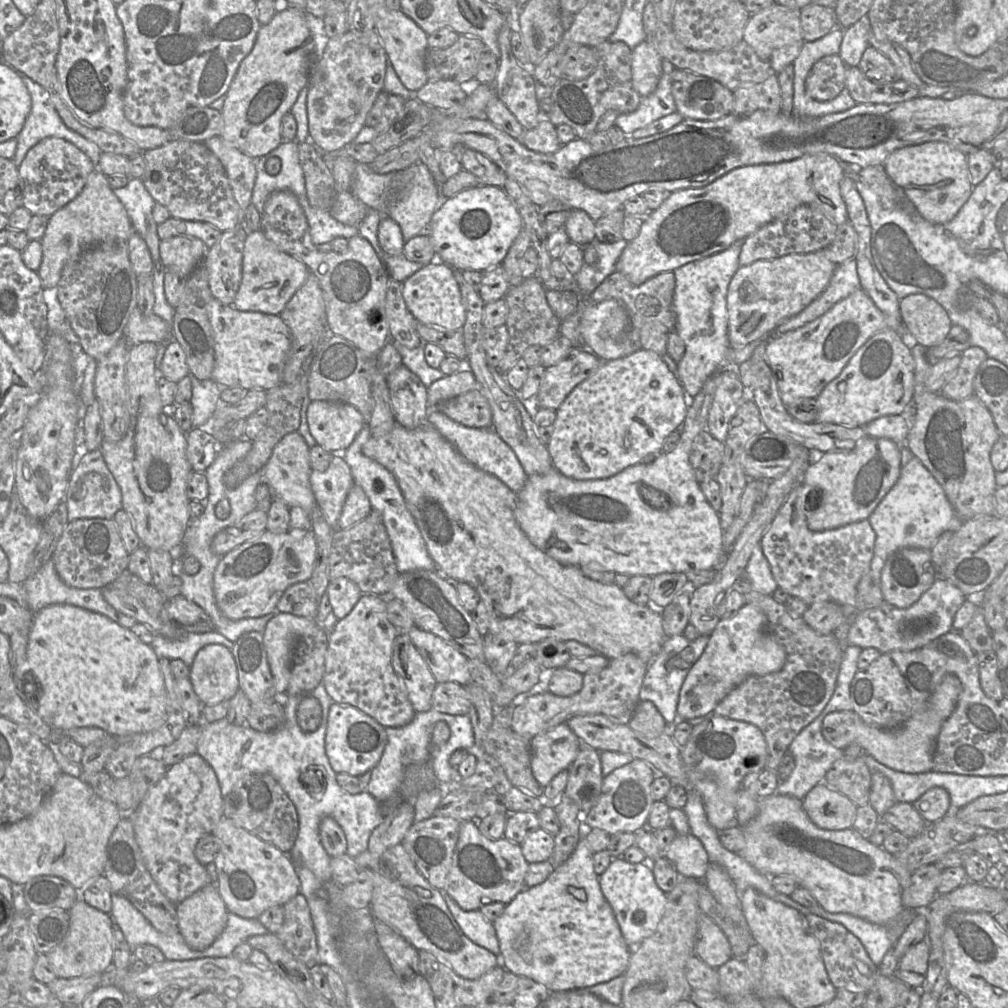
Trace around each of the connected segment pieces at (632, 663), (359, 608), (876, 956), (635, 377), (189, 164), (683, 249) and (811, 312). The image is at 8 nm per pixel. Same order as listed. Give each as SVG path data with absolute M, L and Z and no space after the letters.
M633 653L610 659L608 666L600 672L583 674L581 690L567 697L554 695L539 686L516 701L512 727L516 733L532 740L539 733L565 723L574 716L601 714L616 724L627 725L640 701L639 693L649 664Z
M363 594L351 612L338 620L328 637L325 655L325 672L322 679L326 692L338 704L349 704L374 718L386 727L402 727L414 718L414 710L407 694L405 684L392 666L393 643L399 630L391 624L386 612L387 596Z
M793 901L793 908L804 916L812 913L843 925L860 940L877 967L916 916L914 909L905 908L888 925L878 925L847 913L829 913L820 905L808 908Z
M637 349L632 354L610 361L602 361L600 367L586 380L577 385L566 397L560 407L556 410L554 430L547 448L552 465L562 475L575 480L606 479L623 471L627 467L641 462L650 462L662 453L662 445L665 439L682 427L688 407L685 400L685 392L677 377L669 370L662 357L651 351Z
M171 140L158 148L142 151L142 156L145 161L145 171L141 180L154 201L165 206L172 218L205 222L221 233L243 225L243 215L234 198L225 169L204 143Z
M818 153L787 162L739 167L704 187L672 192L659 208L644 217L639 234L627 243L617 261L616 271L632 284L641 285L660 273L673 272L687 263L724 251L736 241L746 239L762 226L786 216L801 205L819 210L840 226L848 221L846 205L840 192L840 182L845 175L836 157Z
M851 259L839 266L825 290L802 312L789 318L770 335L781 335L796 330L828 312L835 304L861 289L856 261Z

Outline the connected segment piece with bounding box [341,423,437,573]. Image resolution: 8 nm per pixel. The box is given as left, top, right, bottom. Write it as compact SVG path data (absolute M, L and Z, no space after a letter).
M366 423L351 445L341 452L342 457L351 470L354 484L360 486L364 490L369 498L372 509L381 513L383 523L392 545L398 572L405 573L414 570L437 570L435 562L427 551L425 541L415 519L406 506L396 478L380 463L363 454L362 447L370 436L369 426L368 423Z

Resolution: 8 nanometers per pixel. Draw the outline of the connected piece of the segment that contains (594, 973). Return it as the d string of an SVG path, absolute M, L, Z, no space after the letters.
M584 836L581 837L570 857L556 867L543 883L534 887L525 888L518 893L509 904L506 904L503 913L493 922L499 941L500 962L506 971L512 972L519 977L528 977L541 983L545 985L550 992L589 988L596 984L610 981L617 976L624 975L633 950L625 942L613 909L601 891L599 876L594 871L593 855L594 853L590 849L587 840Z

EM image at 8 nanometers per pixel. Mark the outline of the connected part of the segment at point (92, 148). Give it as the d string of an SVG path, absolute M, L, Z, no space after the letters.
M22 75L22 80L24 81L31 96L31 111L27 116L27 119L24 123L21 132L17 136L17 147L15 155L12 159L13 163L17 167L19 167L30 148L32 148L34 145L36 145L39 141L41 141L44 138L56 137L62 138L74 144L78 149L80 149L84 154L86 154L90 158L90 160L95 165L96 169L102 152L100 148L95 143L87 140L86 138L76 133L75 131L69 129L65 125L65 123L62 121L59 114L55 110L54 106L51 104L51 100L47 91L41 85L24 75Z

